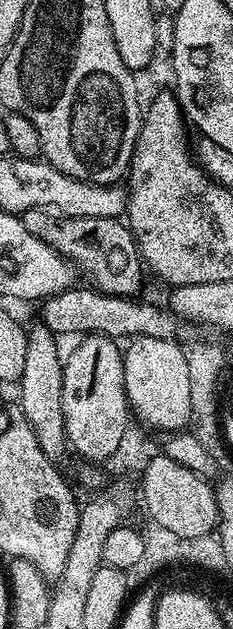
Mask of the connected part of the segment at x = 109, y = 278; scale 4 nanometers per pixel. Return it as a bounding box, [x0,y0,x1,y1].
[20,210,143,298]

